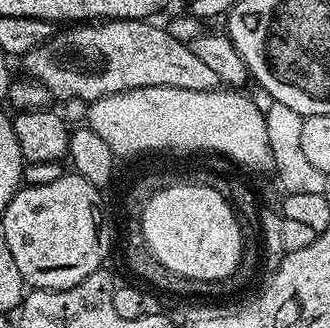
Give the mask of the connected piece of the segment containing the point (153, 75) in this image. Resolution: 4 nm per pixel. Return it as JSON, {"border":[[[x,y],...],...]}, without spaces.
{"border":[[[107,19],[97,25],[74,25],[71,31],[59,30],[51,39],[44,41],[32,53],[21,56],[20,63],[27,76],[42,83],[55,100],[86,99],[93,101],[115,95],[121,91],[131,91],[141,87],[161,87],[163,89],[192,89],[193,91],[217,91],[220,82],[216,72],[205,61],[200,61],[192,53],[189,42],[172,37],[165,26],[157,27],[154,21],[144,19]]]}

